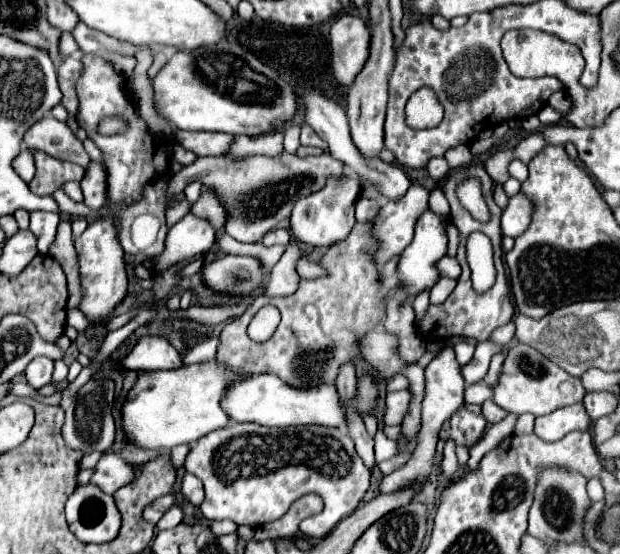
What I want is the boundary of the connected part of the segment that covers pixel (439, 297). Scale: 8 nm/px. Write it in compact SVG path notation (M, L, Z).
M441 278L439 284L429 290L429 294L431 294L431 304L443 304L443 302L447 300L447 296L453 292L453 288L455 288L455 280L451 280L451 278Z

